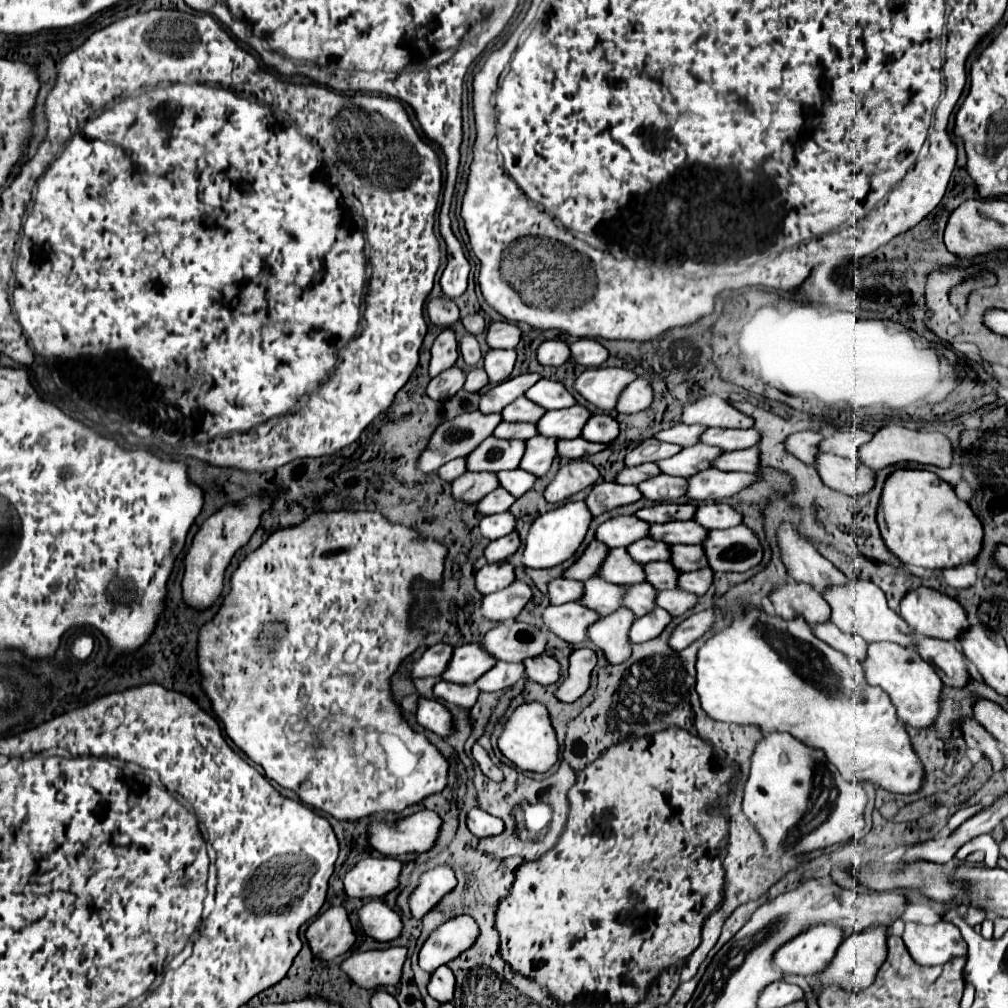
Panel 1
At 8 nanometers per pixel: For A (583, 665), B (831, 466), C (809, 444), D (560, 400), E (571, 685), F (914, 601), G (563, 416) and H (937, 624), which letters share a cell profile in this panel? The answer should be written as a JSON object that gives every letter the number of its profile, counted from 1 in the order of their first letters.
{"A":1,"B":2,"C":3,"D":4,"E":1,"F":5,"G":6,"H":5}

